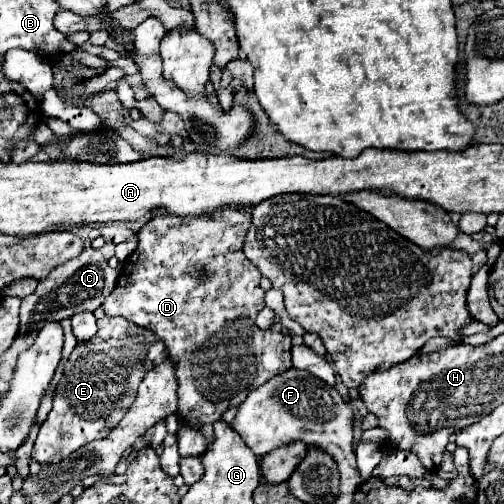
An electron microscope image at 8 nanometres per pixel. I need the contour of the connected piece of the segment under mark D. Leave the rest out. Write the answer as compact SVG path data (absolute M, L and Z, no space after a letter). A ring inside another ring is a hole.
M158 210L154 214L152 220L148 220L140 230L138 230L138 248L126 258L124 268L118 276L116 288L114 292L104 300L104 310L108 316L122 316L142 328L154 330L168 346L168 354L174 362L176 368L176 378L178 378L178 410L180 414L184 414L184 418L192 418L192 422L196 422L196 426L204 426L204 424L212 424L214 420L218 420L222 416L222 412L200 412L200 408L208 402L230 402L230 406L240 406L246 396L256 390L258 386L262 386L266 380L270 380L272 376L292 368L290 362L290 336L284 334L268 334L266 330L260 330L256 326L256 314L264 308L264 290L260 288L260 270L244 256L243 248L246 238L246 232L252 224L252 212L250 210L220 210L220 214L212 214L212 218L176 218L172 214L168 214L166 210Z

